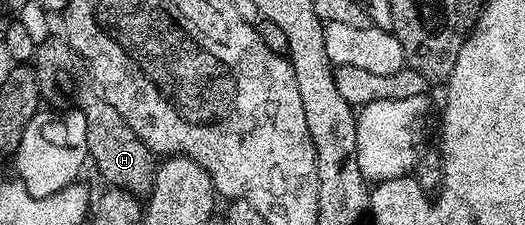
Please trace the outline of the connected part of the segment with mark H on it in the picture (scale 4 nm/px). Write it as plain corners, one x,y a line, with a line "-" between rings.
49,36
36,47
34,69
38,88
41,95
52,102
56,102
65,94
71,105
86,116
86,144
88,145
88,158
96,165
96,170
108,181
109,187
117,190
128,190
137,196
147,196
152,191
157,155
153,154
140,137
118,116
118,108
114,108
102,97
94,85
94,79
84,61
83,56
77,52
63,37

